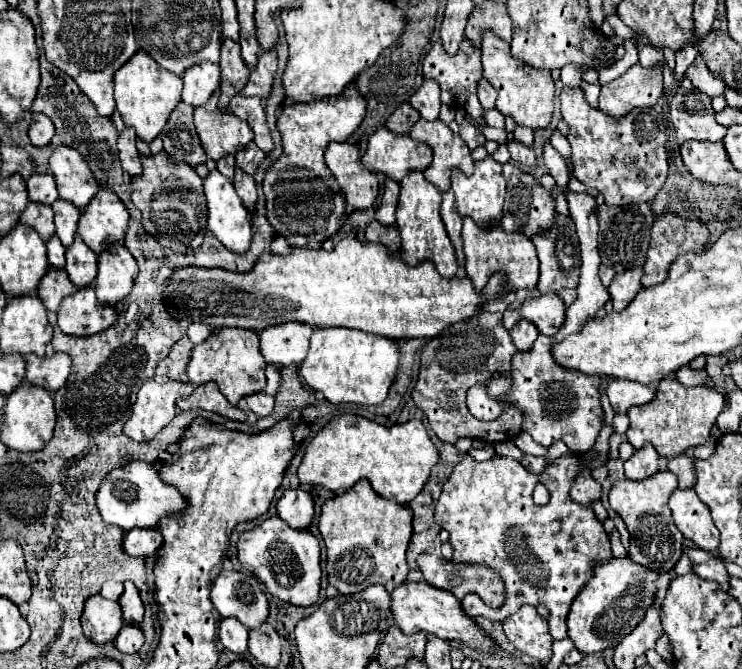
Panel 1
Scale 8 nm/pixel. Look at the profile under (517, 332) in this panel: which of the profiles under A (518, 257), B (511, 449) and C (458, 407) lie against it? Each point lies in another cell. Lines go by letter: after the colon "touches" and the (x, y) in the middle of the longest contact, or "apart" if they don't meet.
A: apart
B: apart
C: touches (512, 341)

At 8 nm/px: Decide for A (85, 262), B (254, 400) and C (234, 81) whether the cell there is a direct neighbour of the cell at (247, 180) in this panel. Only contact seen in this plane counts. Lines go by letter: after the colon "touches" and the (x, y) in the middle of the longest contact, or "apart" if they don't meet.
A: apart
B: apart
C: apart

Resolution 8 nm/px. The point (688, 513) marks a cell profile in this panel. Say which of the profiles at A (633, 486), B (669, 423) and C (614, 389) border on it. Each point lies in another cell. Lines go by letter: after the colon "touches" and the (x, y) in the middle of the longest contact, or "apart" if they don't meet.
A: touches (671, 514)
B: apart
C: apart

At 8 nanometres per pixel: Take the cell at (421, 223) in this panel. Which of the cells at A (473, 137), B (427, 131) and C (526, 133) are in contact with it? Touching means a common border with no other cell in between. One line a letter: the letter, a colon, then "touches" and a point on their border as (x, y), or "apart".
A: apart
B: touches (431, 182)
C: apart

